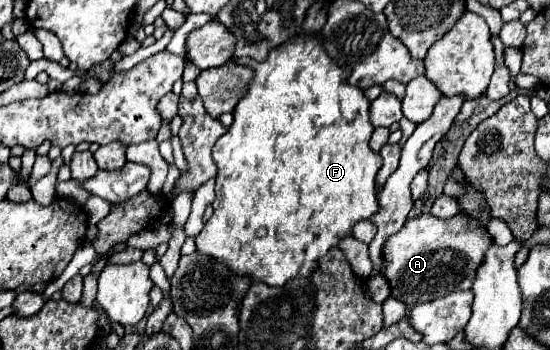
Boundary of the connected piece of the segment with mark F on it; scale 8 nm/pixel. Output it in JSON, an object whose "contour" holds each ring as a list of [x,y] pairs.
{"contour":[[[316,35],[294,37],[292,41],[286,41],[280,47],[272,49],[270,55],[266,57],[266,61],[262,61],[262,63],[252,61],[250,67],[254,69],[254,79],[250,83],[250,89],[240,99],[240,103],[234,107],[234,113],[232,113],[234,115],[234,123],[216,141],[216,145],[212,149],[214,163],[218,167],[216,199],[212,203],[214,215],[206,221],[204,229],[196,235],[196,247],[198,247],[198,253],[208,255],[208,257],[224,263],[234,275],[248,277],[250,281],[268,283],[272,287],[282,287],[292,277],[312,275],[312,271],[316,271],[316,263],[320,263],[320,257],[328,255],[328,251],[332,247],[338,247],[338,243],[344,237],[352,237],[352,227],[358,221],[370,219],[378,211],[378,197],[376,197],[376,183],[374,183],[374,179],[376,179],[376,171],[380,169],[380,155],[374,153],[368,147],[370,135],[374,131],[374,127],[370,125],[370,119],[368,119],[368,105],[370,105],[370,101],[362,95],[360,87],[348,85],[344,81],[348,77],[348,69],[342,69],[340,65],[336,65],[326,55],[326,51],[324,51],[324,47],[322,47],[322,43],[320,43],[320,39]]]}

